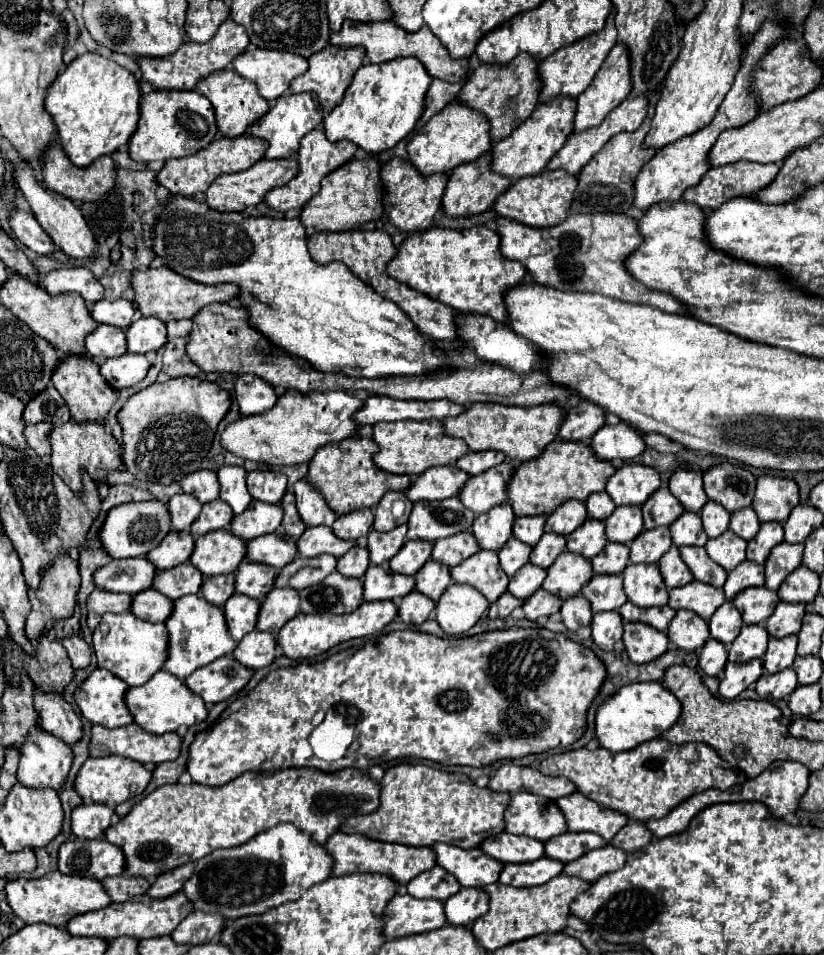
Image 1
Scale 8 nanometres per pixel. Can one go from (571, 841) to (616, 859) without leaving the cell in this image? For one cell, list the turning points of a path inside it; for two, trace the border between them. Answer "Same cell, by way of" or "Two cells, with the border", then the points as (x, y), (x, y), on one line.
Two cells, with the border (565, 863), (580, 859), (580, 856), (592, 850), (604, 848), (604, 846), (607, 846), (607, 843)

